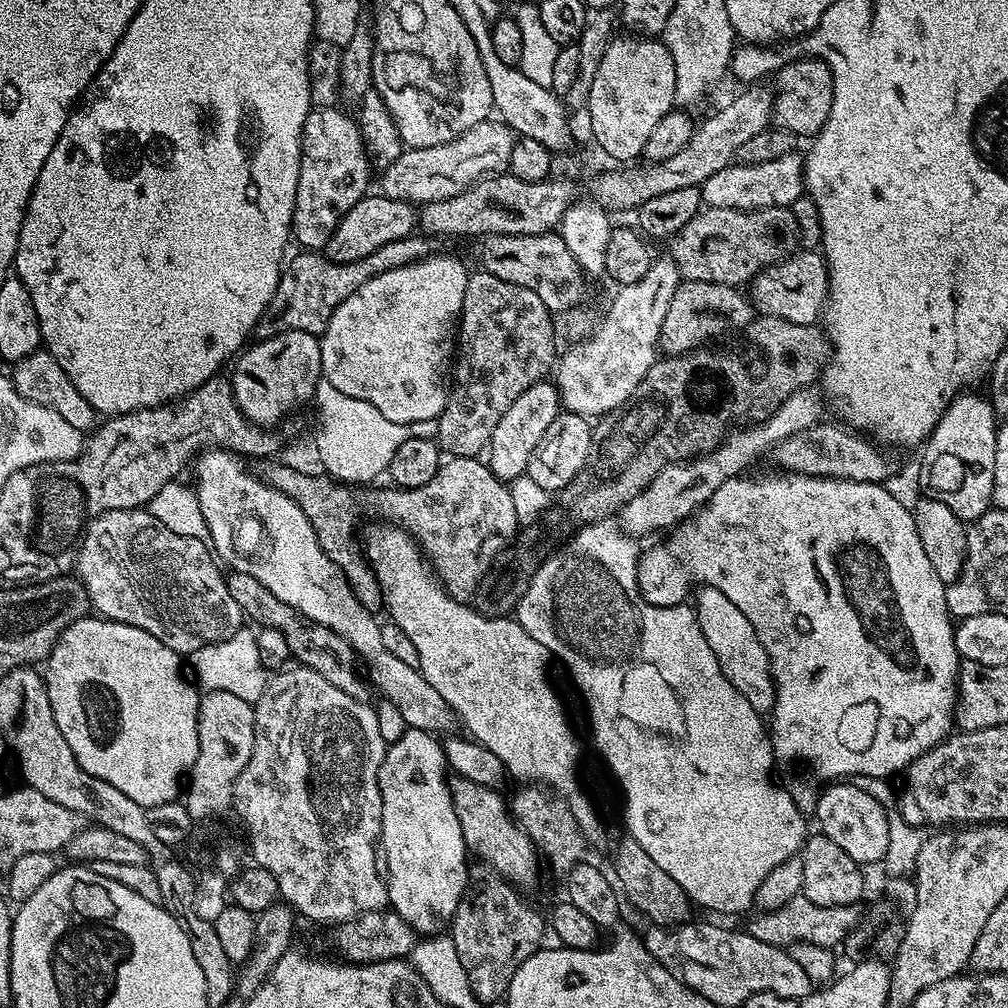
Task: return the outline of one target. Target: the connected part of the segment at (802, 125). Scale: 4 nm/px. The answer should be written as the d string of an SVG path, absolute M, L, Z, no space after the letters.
M819 58L795 59L781 68L779 65L775 73L772 114L783 131L792 132L797 138L815 138L820 135L826 118L830 118L830 106L834 102L832 71L828 69L828 63Z

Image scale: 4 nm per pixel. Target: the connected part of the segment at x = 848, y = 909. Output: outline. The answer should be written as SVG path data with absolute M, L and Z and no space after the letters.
M801 894L791 898L784 906L769 912L757 911L755 915L756 917L746 924L746 930L754 938L758 938L758 942L766 942L770 946L778 946L785 950L791 949L792 945L798 942L814 942L814 946L835 949L837 946L843 945L844 939L854 931L862 912L854 904L814 906L814 902L810 902L810 898Z

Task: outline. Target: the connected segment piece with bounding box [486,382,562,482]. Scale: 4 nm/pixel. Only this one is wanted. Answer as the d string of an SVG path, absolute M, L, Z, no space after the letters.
M541 382L522 390L514 406L502 414L498 426L494 426L494 434L486 449L486 463L494 475L502 481L511 482L525 475L528 471L530 454L534 454L534 446L538 446L542 434L546 434L550 422L562 411L560 392L555 383Z

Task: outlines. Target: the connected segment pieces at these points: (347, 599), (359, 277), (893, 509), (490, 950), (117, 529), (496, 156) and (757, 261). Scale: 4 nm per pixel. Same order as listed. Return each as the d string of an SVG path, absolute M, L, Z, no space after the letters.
M210 448L195 457L194 468L195 464L194 491L198 506L202 506L202 518L206 518L211 550L218 557L219 563L224 566L229 564L227 567L231 571L250 574L250 578L262 582L262 586L266 586L266 590L270 590L274 598L286 602L286 606L294 609L303 619L313 620L316 624L334 630L334 634L342 637L363 663L365 660L372 667L371 685L375 691L377 688L384 694L382 696L385 701L398 708L408 728L417 728L433 734L451 733L455 729L452 727L457 727L458 724L456 711L448 705L446 698L442 698L442 694L438 694L438 690L434 690L434 686L430 686L430 682L426 682L419 667L406 666L406 662L394 658L394 654L386 650L386 645L382 643L381 621L372 617L375 615L371 609L362 606L344 573L322 550L314 526L310 526L303 510L289 496L282 494L282 490L261 480L255 471L248 472L247 466L244 465L247 463L235 452Z
M413 234L406 238L398 238L394 242L386 242L386 246L378 246L378 250L374 250L374 254L366 254L366 258L358 258L358 262L342 262L341 264L329 260L327 255L316 250L301 251L299 253L301 256L296 256L293 260L291 257L283 265L278 286L255 326L255 339L265 340L271 336L277 336L280 332L290 330L302 330L306 334L319 337L326 330L334 310L338 310L338 306L342 306L342 302L346 302L346 298L350 298L350 294L354 294L354 290L358 290L358 286L366 286L366 282L370 282L370 278L378 278L378 274L386 274L386 270L398 270L402 266L417 264L419 260L437 255L436 244L438 244L437 237L431 234Z
M777 471L775 475L747 480L747 475L741 474L734 480L722 482L708 503L687 523L677 527L665 544L656 544L641 555L636 567L636 581L642 598L654 606L685 603L688 584L696 583L696 586L722 590L722 594L726 594L726 598L730 598L730 602L734 602L734 606L738 606L738 610L750 618L750 626L754 626L758 642L762 642L768 655L772 681L776 687L776 704L770 713L772 758L778 765L779 775L780 772L784 775L782 787L795 797L801 809L812 810L816 807L818 795L816 784L836 782L841 778L860 778L856 776L892 778L895 772L903 773L909 764L916 761L916 757L928 752L953 731L956 675L960 673L961 656L953 636L954 620L948 615L946 606L948 589L942 578L934 574L934 566L930 566L930 558L926 558L926 550L922 550L922 538L918 538L909 505L904 505L894 493L887 492L884 484L831 480L803 476L797 472Z
M480 866L480 869L475 869L474 872L475 879L469 883L464 897L461 898L459 906L456 908L456 914L452 918L452 923L450 925L450 935L452 941L454 942L454 950L458 950L458 958L462 958L462 966L466 970L466 974L470 978L470 990L472 991L473 997L477 1001L480 1000L500 1000L503 1001L505 999L506 993L508 991L508 987L510 986L510 978L514 978L514 974L518 970L518 966L522 966L522 962L526 962L526 958L530 958L536 952L539 952L542 947L542 941L540 939L543 938L544 932L546 936L546 916L539 912L538 909L535 908L534 905L528 904L528 900L523 891L521 889L511 885L507 880L502 876L496 875L495 872L489 870L487 867Z
M123 508L104 512L88 525L76 554L74 572L84 583L89 605L103 619L138 626L146 630L146 634L154 634L158 642L170 646L177 654L189 654L207 644L222 642L220 636L208 636L208 632L224 632L228 637L232 628L238 631L246 620L244 613L236 616L238 602L234 602L230 590L224 592L228 585L225 573L222 571L216 576L222 570L221 565L212 568L217 562L214 556L204 556L204 552L200 552L204 542L174 534L174 530L162 526L162 522L147 510Z
M489 118L478 122L478 126L470 126L466 134L458 134L458 138L450 142L442 142L442 146L405 147L400 156L394 158L394 162L390 162L390 166L379 173L379 195L401 200L413 206L423 206L442 198L454 198L454 194L468 191L480 180L507 173L513 139L514 133L508 125L499 118Z
M704 206L697 216L690 218L690 222L682 226L677 235L671 237L671 244L670 259L678 266L684 280L744 286L762 270L781 264L793 255L798 248L798 233L791 208L767 208L743 212Z

